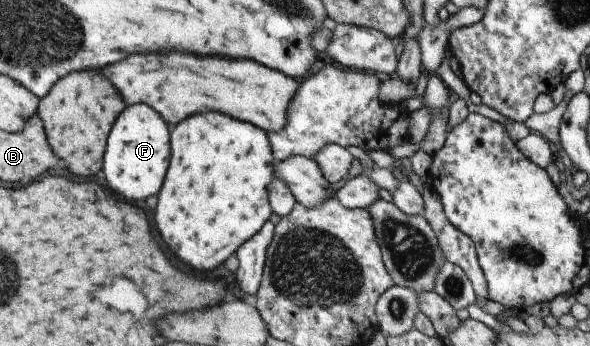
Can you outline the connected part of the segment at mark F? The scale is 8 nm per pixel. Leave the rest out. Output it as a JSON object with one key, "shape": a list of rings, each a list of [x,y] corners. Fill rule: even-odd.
{"shape":[[[148,104],[130,105],[120,113],[108,133],[102,174],[108,188],[124,200],[138,202],[158,194],[170,166],[170,132],[168,124]]]}

